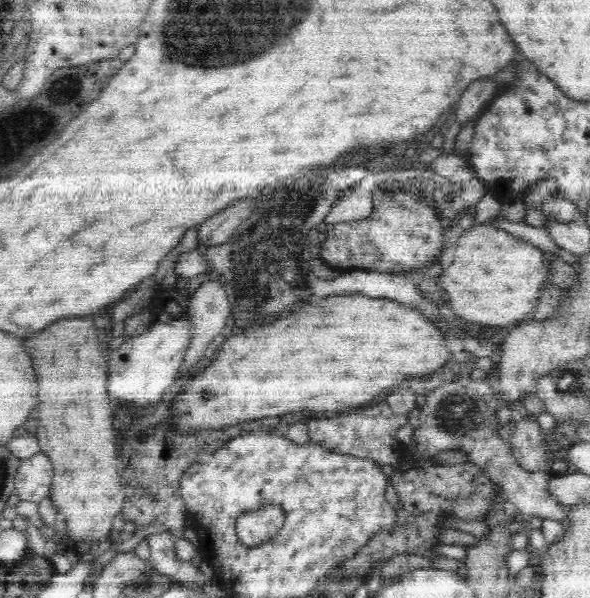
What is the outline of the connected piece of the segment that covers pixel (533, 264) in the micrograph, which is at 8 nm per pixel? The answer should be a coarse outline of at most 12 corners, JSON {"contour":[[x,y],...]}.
{"contour":[[482,223],[441,284],[468,326],[529,320],[546,253]]}

